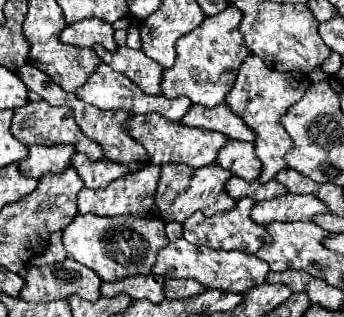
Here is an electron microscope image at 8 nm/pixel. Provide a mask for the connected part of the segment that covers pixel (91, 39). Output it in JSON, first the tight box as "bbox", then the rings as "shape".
{"bbox":[60,19,116,51],"shape":[[[82,19],[72,25],[66,25],[64,31],[60,33],[60,41],[80,47],[92,47],[100,43],[108,51],[114,51],[116,43],[112,39],[112,33],[114,29],[110,23],[104,23],[100,19]]]}

